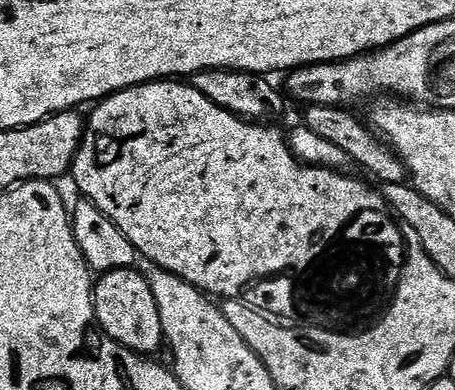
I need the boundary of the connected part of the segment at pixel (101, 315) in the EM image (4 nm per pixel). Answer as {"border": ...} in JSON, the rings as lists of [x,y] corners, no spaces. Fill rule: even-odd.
{"border":[[[137,268],[116,269],[103,272],[94,283],[94,310],[98,316],[96,325],[107,337],[123,345],[134,353],[154,355],[158,348],[163,348],[164,338],[160,323],[160,307],[156,307],[156,298],[152,295],[152,287],[148,287],[145,276],[137,273]]]}

